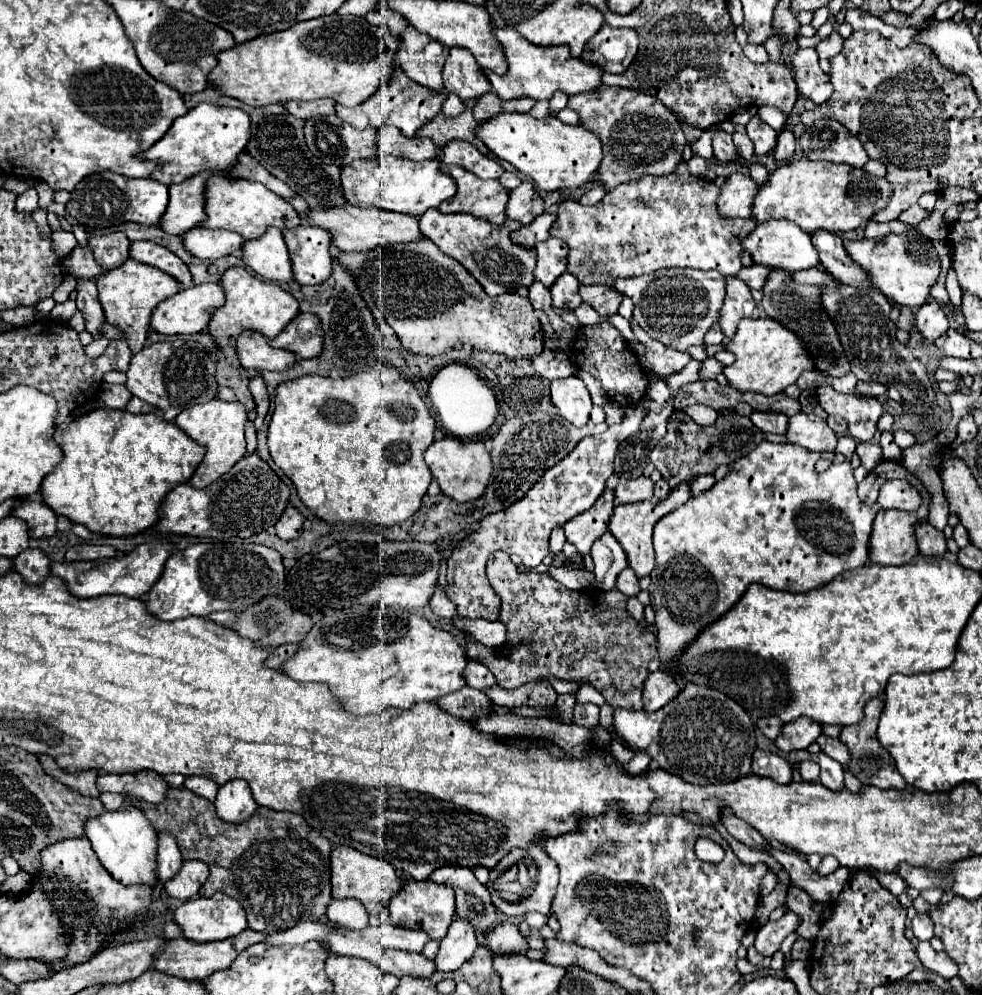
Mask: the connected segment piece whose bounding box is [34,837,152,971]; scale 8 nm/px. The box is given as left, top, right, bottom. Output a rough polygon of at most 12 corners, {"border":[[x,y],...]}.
{"border":[[90,841],[42,851],[34,879],[72,937],[54,971],[118,941],[152,891],[114,881]]}

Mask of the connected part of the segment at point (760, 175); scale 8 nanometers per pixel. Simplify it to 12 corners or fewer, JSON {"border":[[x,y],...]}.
{"border":[[742,157],[734,159],[750,169],[750,177],[764,185],[768,181],[768,171],[760,163],[744,161]]}

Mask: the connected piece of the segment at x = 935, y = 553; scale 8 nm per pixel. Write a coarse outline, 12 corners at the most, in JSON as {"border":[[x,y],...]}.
{"border":[[928,521],[916,523],[918,549],[924,557],[946,553],[944,533]]}

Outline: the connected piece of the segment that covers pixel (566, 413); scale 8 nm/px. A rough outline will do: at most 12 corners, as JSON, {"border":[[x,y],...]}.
{"border":[[578,377],[550,383],[552,403],[574,427],[588,423],[592,401]]}

